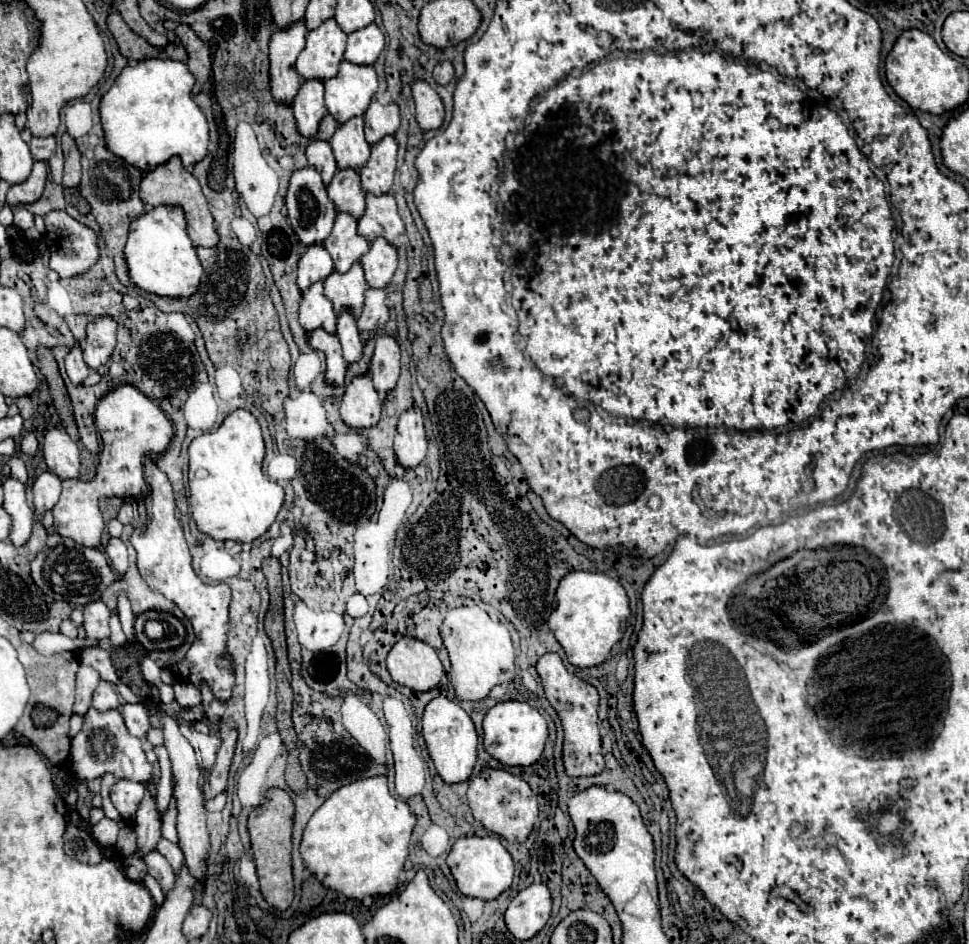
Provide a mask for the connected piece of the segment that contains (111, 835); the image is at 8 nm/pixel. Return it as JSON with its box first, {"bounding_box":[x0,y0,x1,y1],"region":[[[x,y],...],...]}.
{"bounding_box":[92,817,118,847],"region":[[[104,817],[100,823],[92,825],[92,835],[102,847],[112,847],[118,837],[118,825],[112,819]]]}

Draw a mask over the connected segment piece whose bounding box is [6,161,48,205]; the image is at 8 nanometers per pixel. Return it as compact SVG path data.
M34 161L30 177L8 189L8 197L6 197L8 203L12 203L12 205L34 203L42 195L42 189L46 183L46 173L48 173L48 161Z

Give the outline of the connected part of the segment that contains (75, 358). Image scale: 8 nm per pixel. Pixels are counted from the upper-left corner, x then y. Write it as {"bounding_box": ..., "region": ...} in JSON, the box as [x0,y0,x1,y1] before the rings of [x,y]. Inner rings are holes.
{"bounding_box":[66,343,90,385],"region":[[[78,343],[66,355],[66,373],[68,373],[68,377],[74,385],[80,385],[90,373],[90,367],[86,365],[86,361],[82,357],[82,349],[80,349]]]}

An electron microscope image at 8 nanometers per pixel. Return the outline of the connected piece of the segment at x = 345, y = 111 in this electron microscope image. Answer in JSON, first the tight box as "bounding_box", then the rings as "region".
{"bounding_box":[324,61,378,123],"region":[[[350,61],[340,63],[336,77],[324,81],[326,87],[326,109],[328,113],[344,123],[350,117],[364,115],[372,97],[378,89],[376,71],[372,65],[356,65]]]}

